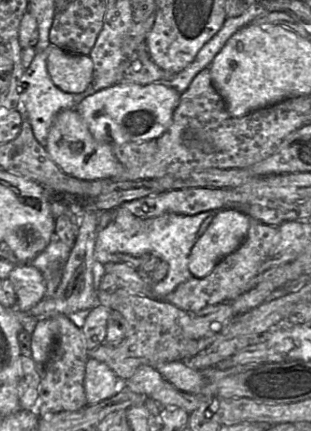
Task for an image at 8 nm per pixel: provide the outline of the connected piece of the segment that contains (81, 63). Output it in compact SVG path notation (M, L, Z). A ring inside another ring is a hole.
M58 46L48 47L47 70L60 90L79 94L91 86L93 61L89 55L69 53Z

